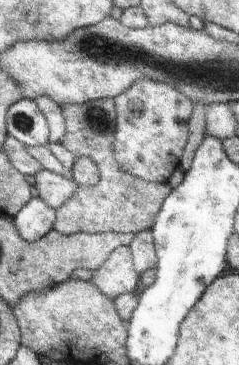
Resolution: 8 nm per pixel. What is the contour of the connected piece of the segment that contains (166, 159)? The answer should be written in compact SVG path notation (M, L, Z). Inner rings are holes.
M142 77L113 98L115 102L116 128L113 144L114 156L118 164L133 177L146 182L168 182L169 178L178 170L179 160L186 146L191 141L189 134L189 118L193 111L192 101L169 84L153 81Z

